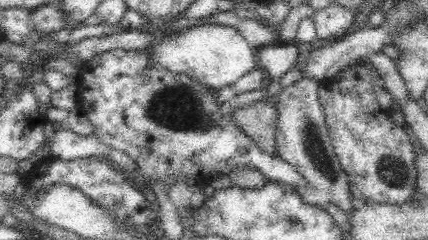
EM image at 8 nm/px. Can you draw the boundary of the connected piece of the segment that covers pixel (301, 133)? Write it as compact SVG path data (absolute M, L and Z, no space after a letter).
M302 76L278 93L279 116L275 133L278 159L294 167L306 179L308 187L301 195L304 204L323 207L337 205L340 210L350 214L357 203L350 193L351 183L348 175L340 168L328 128L324 125L324 110L318 100L320 85L316 80Z

